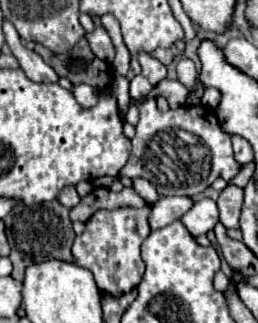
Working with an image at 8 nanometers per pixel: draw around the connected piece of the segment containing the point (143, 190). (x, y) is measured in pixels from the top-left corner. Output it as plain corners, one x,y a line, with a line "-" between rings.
131,178
131,182
133,182
133,190
135,190
147,204
151,204
151,200
157,200
157,198
159,198
159,194
155,192
155,188
151,188
151,184
147,184
147,180
143,180
143,178

